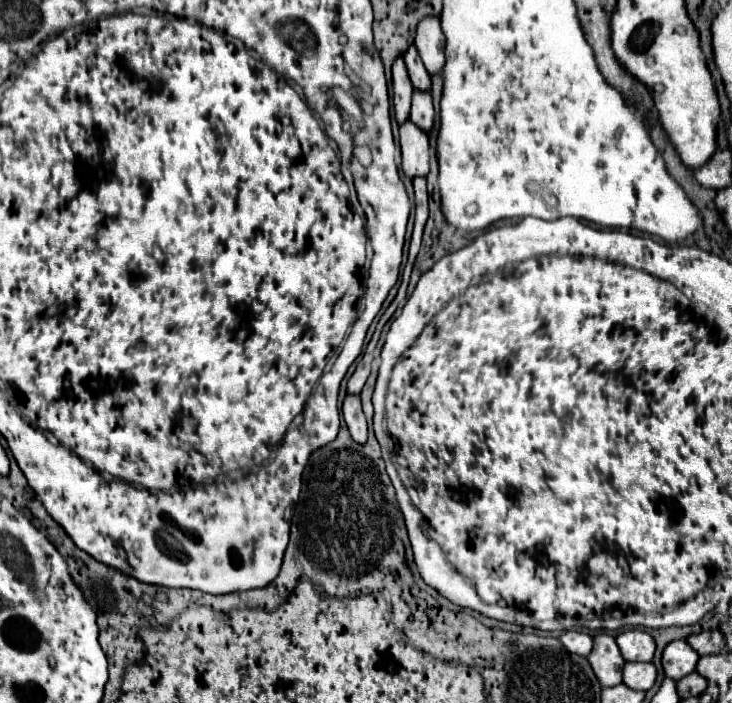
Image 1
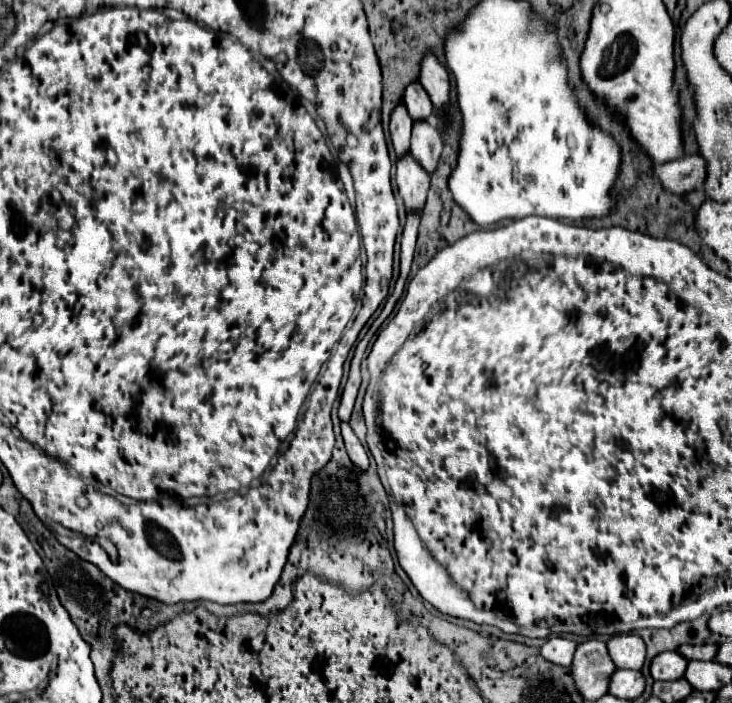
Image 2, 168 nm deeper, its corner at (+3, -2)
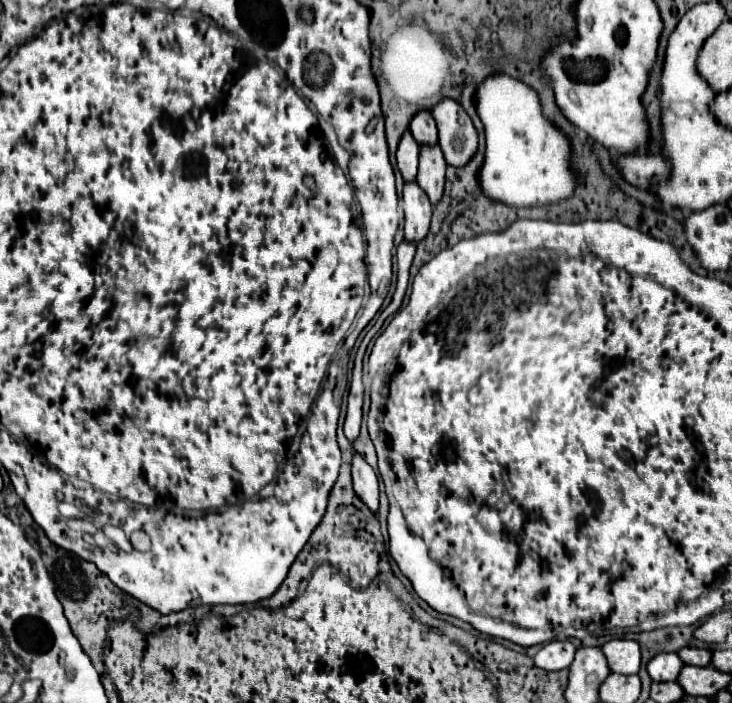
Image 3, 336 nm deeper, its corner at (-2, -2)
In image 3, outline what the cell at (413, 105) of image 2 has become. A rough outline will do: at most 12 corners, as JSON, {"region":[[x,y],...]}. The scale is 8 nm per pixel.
{"region":[[428,110],[414,114],[410,132],[418,144],[438,142],[436,122]]}

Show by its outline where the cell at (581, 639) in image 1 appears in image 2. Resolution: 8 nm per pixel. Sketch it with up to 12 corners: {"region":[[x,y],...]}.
{"region":[[555,636],[539,648],[547,662],[571,666],[573,640]]}

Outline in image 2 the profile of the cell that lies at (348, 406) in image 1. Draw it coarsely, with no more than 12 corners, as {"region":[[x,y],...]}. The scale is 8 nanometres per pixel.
{"region":[[347,422],[341,424],[347,454],[359,472],[367,472],[369,458]]}

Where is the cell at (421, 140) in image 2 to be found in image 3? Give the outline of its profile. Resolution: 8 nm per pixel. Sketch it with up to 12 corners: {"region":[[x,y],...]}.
{"region":[[438,144],[420,146],[418,184],[436,204],[446,160]]}

